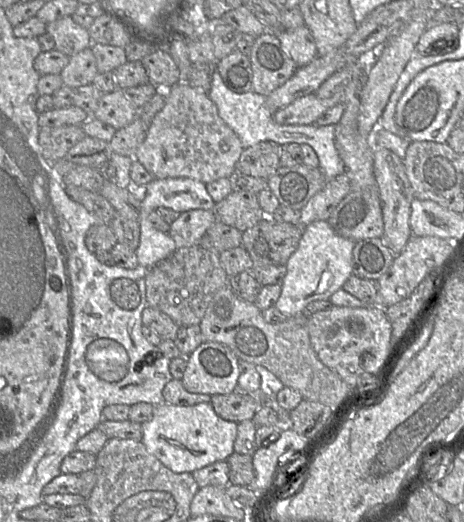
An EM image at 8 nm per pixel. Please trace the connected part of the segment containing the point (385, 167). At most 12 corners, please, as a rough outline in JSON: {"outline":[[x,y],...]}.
{"outline":[[367,137],[383,240],[396,255],[412,236],[413,190],[403,160]]}

